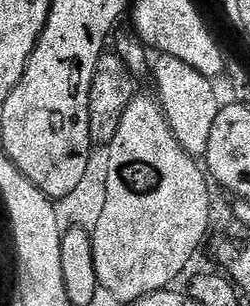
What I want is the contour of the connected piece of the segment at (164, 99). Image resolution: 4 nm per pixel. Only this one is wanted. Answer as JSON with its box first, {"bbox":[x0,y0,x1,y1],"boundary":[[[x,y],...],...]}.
{"bbox":[152,55,220,158],"boundary":[[[161,55],[153,62],[152,78],[158,88],[157,100],[164,115],[184,151],[192,158],[205,158],[208,151],[208,138],[212,135],[212,126],[216,124],[216,115],[220,108],[215,82],[200,75],[196,67],[188,67],[181,59],[172,59],[172,55]]]}

